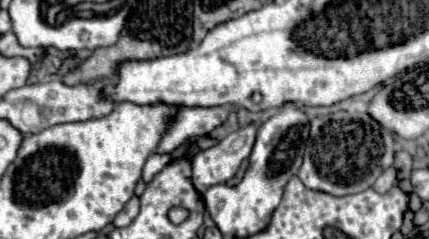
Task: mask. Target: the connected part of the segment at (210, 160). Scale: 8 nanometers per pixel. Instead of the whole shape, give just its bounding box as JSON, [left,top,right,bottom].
[193,126,255,194]

